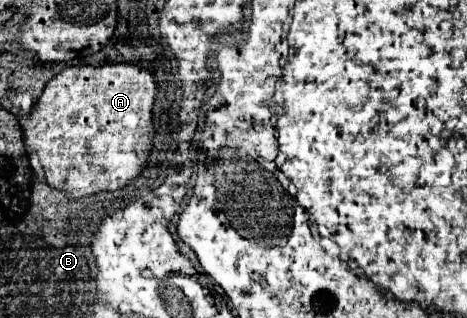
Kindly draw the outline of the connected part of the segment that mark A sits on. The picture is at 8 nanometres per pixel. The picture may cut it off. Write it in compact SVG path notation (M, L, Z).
M102 65L102 67L68 67L54 75L32 111L20 119L24 129L26 151L34 151L44 167L50 187L66 191L80 199L98 191L114 191L134 179L146 165L152 147L152 103L156 97L156 81L146 69L134 65Z

